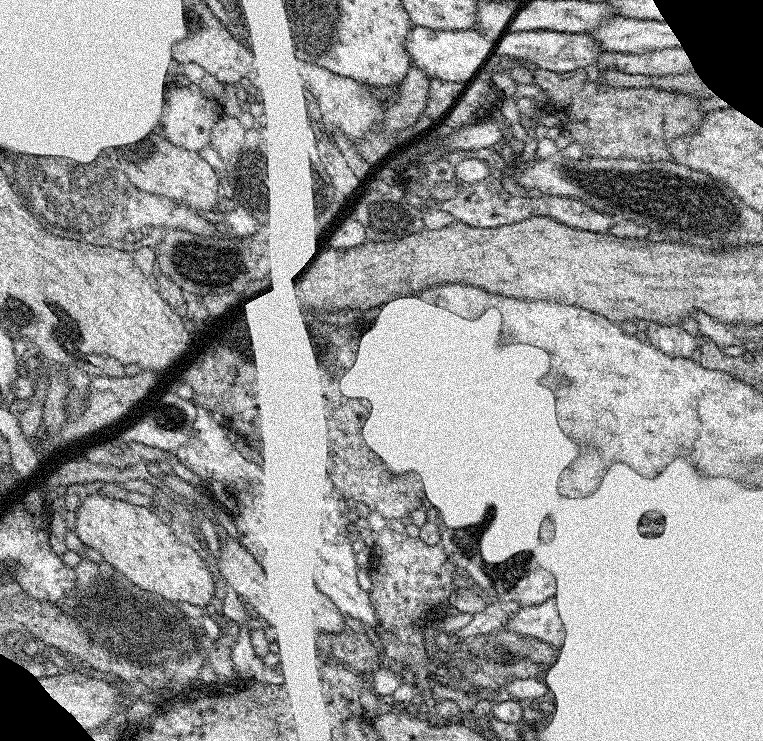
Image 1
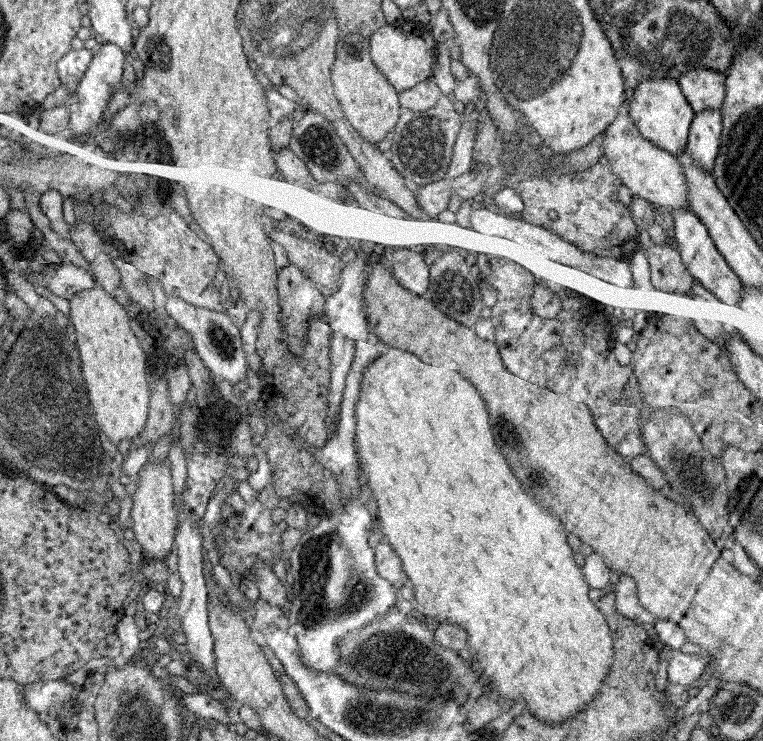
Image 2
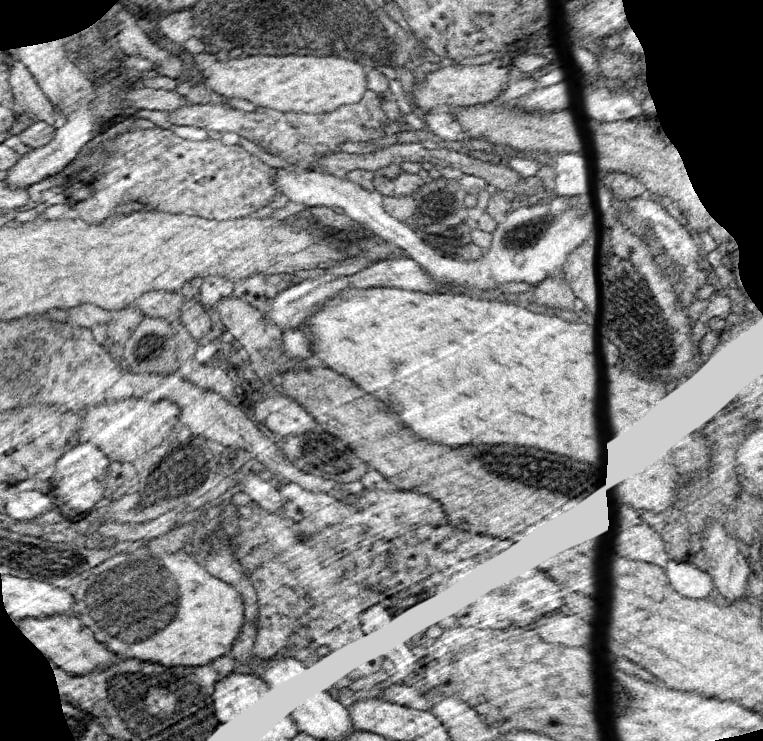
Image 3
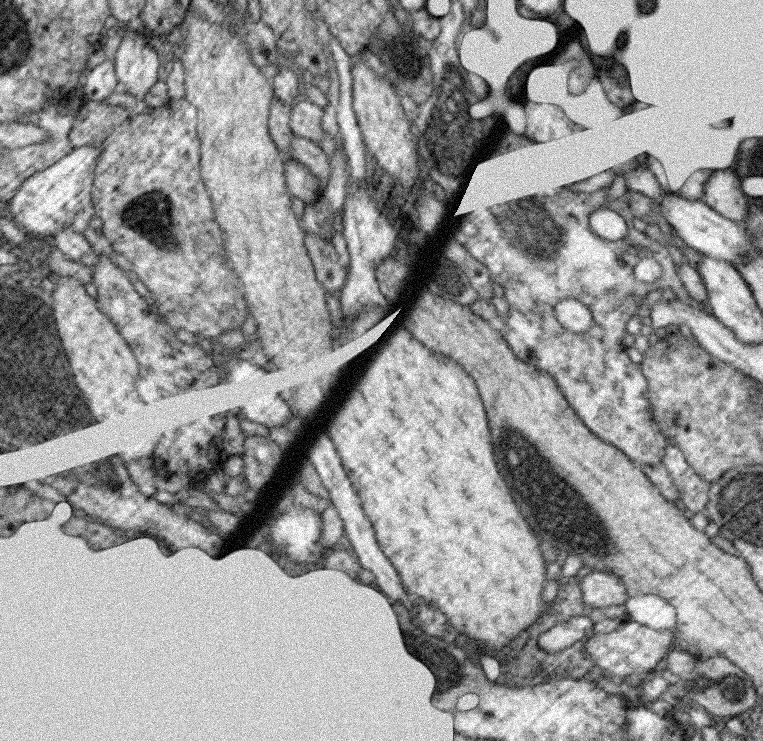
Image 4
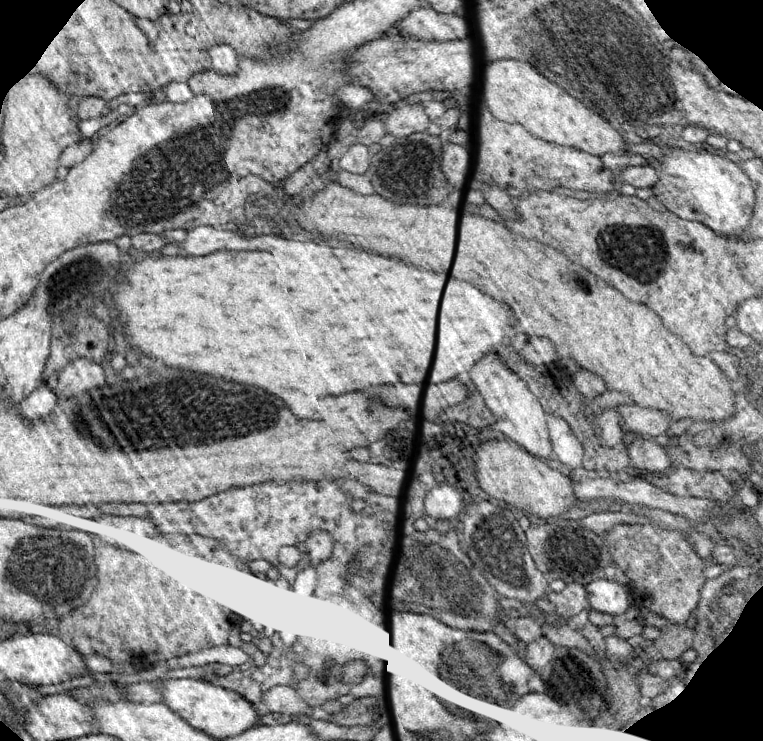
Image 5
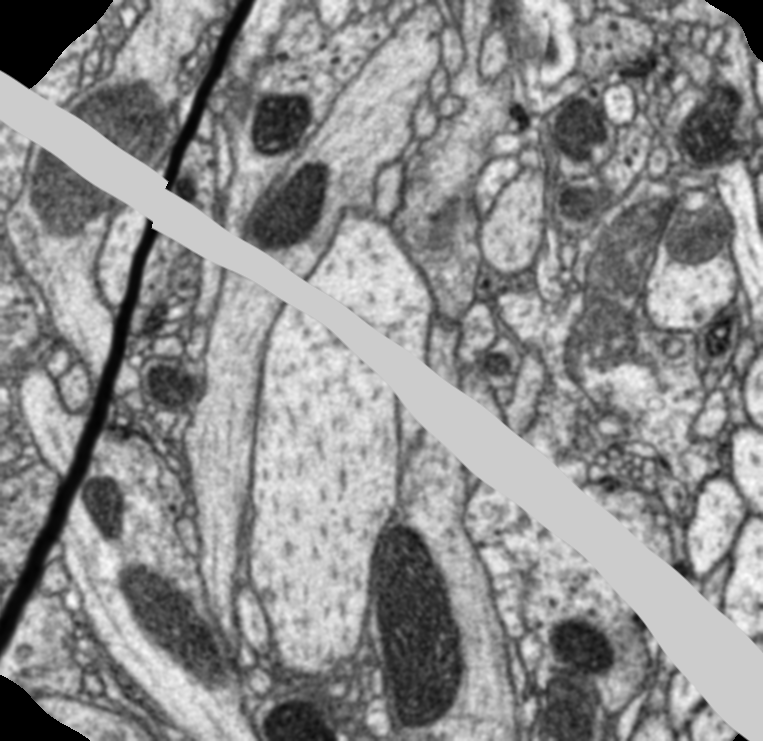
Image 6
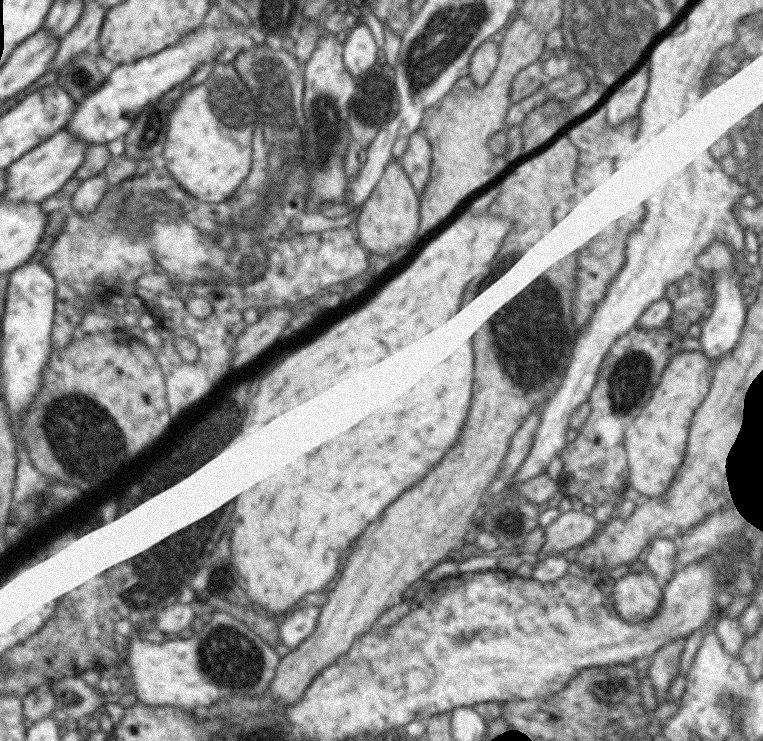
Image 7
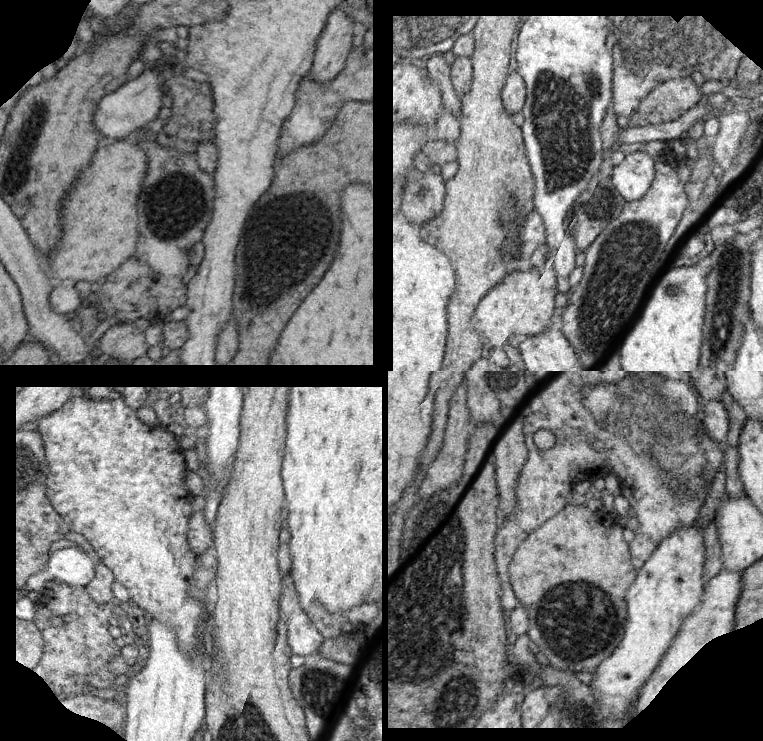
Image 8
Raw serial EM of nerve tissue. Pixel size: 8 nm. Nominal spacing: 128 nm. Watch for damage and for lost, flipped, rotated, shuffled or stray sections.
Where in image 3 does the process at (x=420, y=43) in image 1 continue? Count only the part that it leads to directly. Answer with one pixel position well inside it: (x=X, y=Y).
(x=313, y=711)

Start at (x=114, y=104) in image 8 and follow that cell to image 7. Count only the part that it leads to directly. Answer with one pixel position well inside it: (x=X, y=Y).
(x=719, y=335)

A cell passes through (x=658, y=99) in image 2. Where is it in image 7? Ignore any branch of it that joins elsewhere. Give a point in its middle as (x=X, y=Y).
(x=42, y=171)

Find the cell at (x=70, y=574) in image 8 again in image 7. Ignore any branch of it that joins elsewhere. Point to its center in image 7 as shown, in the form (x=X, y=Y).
(x=466, y=727)

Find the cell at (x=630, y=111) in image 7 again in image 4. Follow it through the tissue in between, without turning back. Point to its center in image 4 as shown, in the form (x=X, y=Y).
(x=136, y=67)

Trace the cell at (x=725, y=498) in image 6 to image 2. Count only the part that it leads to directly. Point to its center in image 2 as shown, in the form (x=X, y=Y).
(x=700, y=256)

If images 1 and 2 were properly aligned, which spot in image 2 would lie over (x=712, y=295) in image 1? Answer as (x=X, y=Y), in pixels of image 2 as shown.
(x=654, y=565)

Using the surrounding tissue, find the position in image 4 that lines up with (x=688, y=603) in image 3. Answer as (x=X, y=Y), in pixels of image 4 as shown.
(x=682, y=603)

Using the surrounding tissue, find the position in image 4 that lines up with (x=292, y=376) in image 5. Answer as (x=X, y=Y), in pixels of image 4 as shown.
(x=463, y=453)

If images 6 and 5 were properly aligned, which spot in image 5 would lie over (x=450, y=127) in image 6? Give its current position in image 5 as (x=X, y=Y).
(x=594, y=408)

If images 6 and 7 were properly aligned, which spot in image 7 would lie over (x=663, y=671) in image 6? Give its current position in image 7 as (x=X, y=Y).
(x=4, y=388)

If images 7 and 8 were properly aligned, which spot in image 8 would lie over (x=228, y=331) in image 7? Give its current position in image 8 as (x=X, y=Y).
(x=534, y=433)

